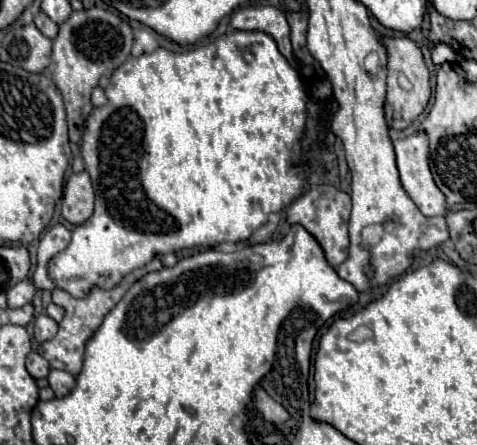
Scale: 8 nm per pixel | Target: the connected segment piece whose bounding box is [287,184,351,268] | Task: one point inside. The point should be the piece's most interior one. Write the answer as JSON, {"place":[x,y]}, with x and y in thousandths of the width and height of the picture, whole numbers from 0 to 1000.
{"place":[679,476]}

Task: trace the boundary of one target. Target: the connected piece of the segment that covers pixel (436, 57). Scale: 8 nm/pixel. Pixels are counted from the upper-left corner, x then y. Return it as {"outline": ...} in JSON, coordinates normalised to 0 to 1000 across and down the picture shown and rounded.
{"outline":[[[916,99],[908,112],[904,112],[904,126],[908,126],[908,144],[912,148],[925,148],[933,139],[941,144],[958,144],[966,135],[966,126],[958,126],[937,99]]]}

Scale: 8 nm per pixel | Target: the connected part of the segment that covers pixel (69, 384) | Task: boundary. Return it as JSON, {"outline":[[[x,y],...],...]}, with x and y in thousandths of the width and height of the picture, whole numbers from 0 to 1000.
{"outline":[[[107,831],[103,867],[115,881],[115,890],[128,894],[128,890],[140,890],[157,872],[157,849],[136,831]]]}

